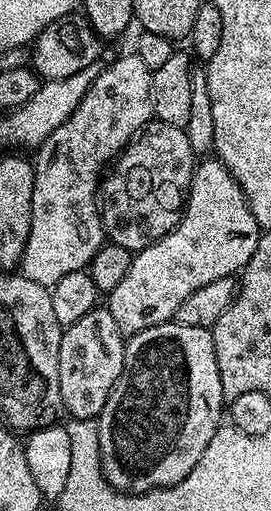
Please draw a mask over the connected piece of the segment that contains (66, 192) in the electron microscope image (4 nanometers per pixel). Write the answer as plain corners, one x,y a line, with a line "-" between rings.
129,52
122,58
117,58
110,64
106,70
102,69
96,80
91,84
91,88
87,88
87,92
83,96
83,100
79,100
79,108
69,111
69,118
63,124
59,124
59,128
55,128
55,132
51,132
51,136
47,136
47,140
43,145
36,147
35,165
33,168
33,211
31,212
31,232
27,236
27,248
21,257
20,273
26,278
35,280
35,284
43,284
52,288
59,280
63,280
63,276
67,276
67,272
79,272
88,267
89,261
95,256
95,252
99,252
99,248
106,245
105,229
101,226
101,215
99,213
99,183
103,178
103,171
116,159
117,155
145,129
147,123
154,117
153,113
153,97
151,96
151,84
153,83
153,71
147,68
147,64
143,64
143,60
139,60
136,52

